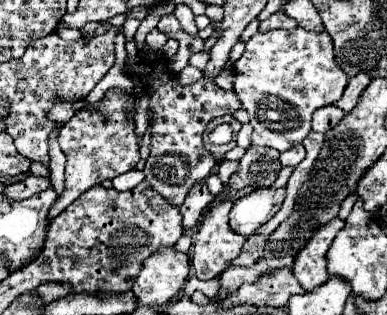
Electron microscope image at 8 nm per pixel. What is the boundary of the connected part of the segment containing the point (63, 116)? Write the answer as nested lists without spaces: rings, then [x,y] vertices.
[[[57,104],[57,106],[53,106],[49,112],[47,112],[47,116],[49,116],[49,120],[57,120],[57,122],[67,122],[71,116],[75,116],[75,108],[73,108],[73,104]]]

